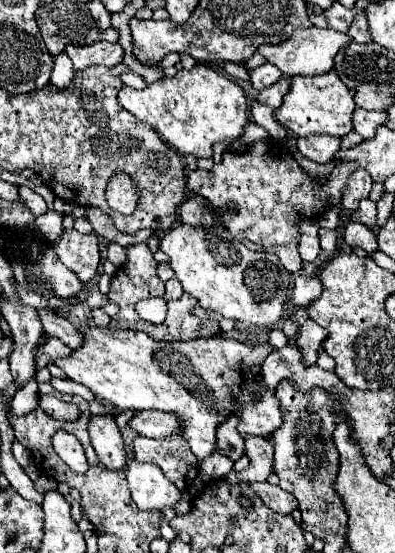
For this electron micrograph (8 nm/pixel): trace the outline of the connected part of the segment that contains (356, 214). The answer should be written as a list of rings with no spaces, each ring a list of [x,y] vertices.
[[[363,199],[359,209],[357,211],[351,211],[351,221],[357,221],[357,223],[363,223],[367,227],[375,227],[375,215],[377,215],[377,207],[371,199]]]

